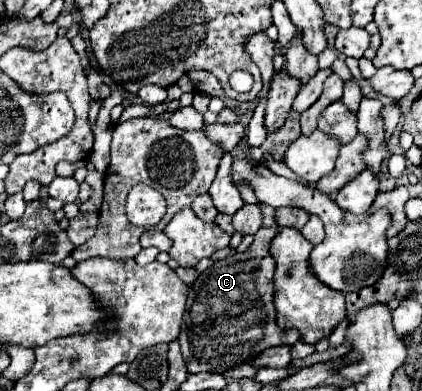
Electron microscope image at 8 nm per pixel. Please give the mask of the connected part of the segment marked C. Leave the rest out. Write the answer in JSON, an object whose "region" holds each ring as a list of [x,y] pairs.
{"region":[[[261,204],[261,208],[263,208],[263,226],[255,234],[253,244],[241,254],[233,254],[225,260],[217,260],[209,270],[199,274],[197,282],[189,290],[187,310],[183,316],[179,342],[181,342],[181,352],[185,356],[185,362],[187,362],[187,370],[191,374],[195,374],[195,372],[219,372],[219,374],[223,374],[223,372],[227,372],[239,364],[251,362],[257,354],[261,354],[267,348],[281,346],[281,344],[293,346],[301,336],[299,330],[295,330],[295,328],[283,330],[277,326],[277,310],[273,304],[275,260],[269,252],[269,244],[275,238],[275,234],[279,234],[279,226],[275,222],[275,208],[271,208],[267,204],[265,206]]]}

